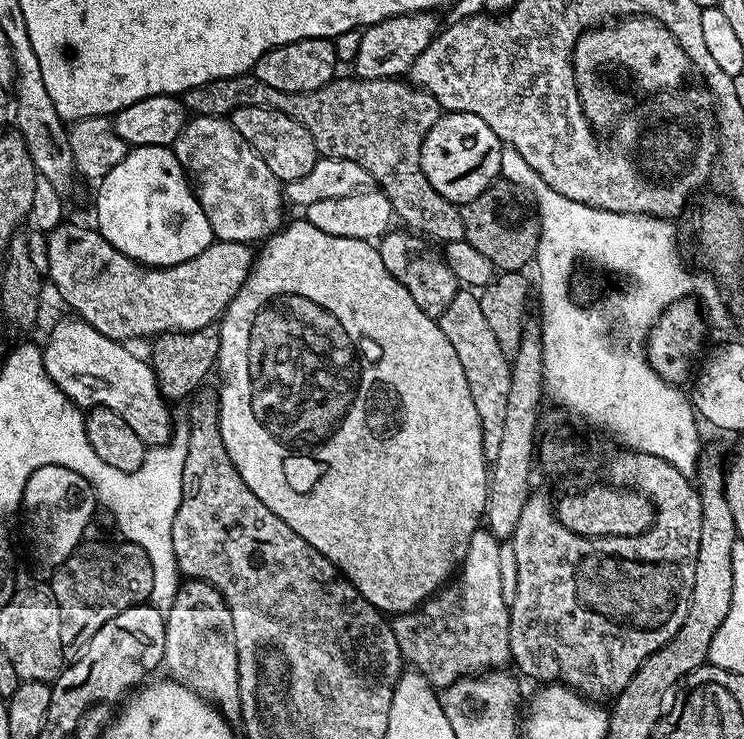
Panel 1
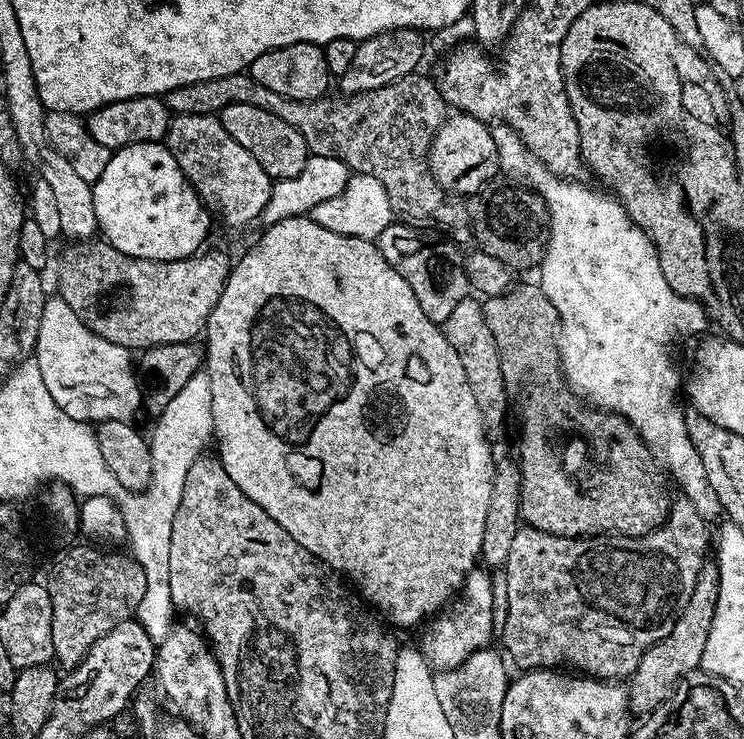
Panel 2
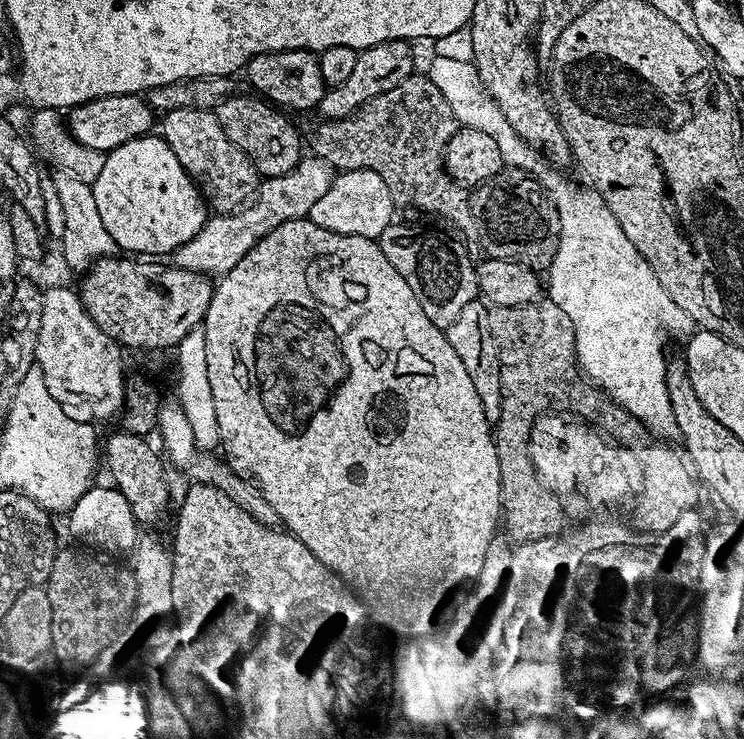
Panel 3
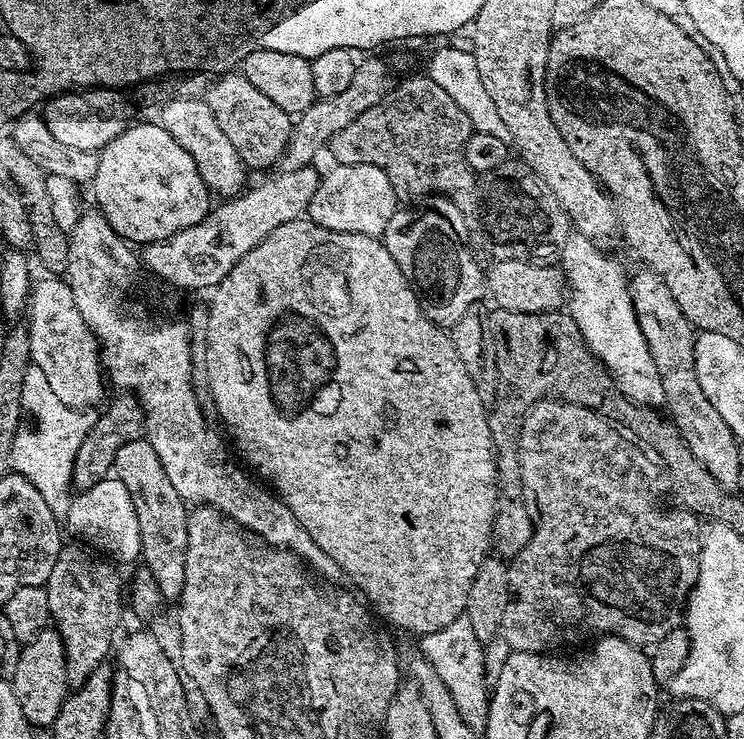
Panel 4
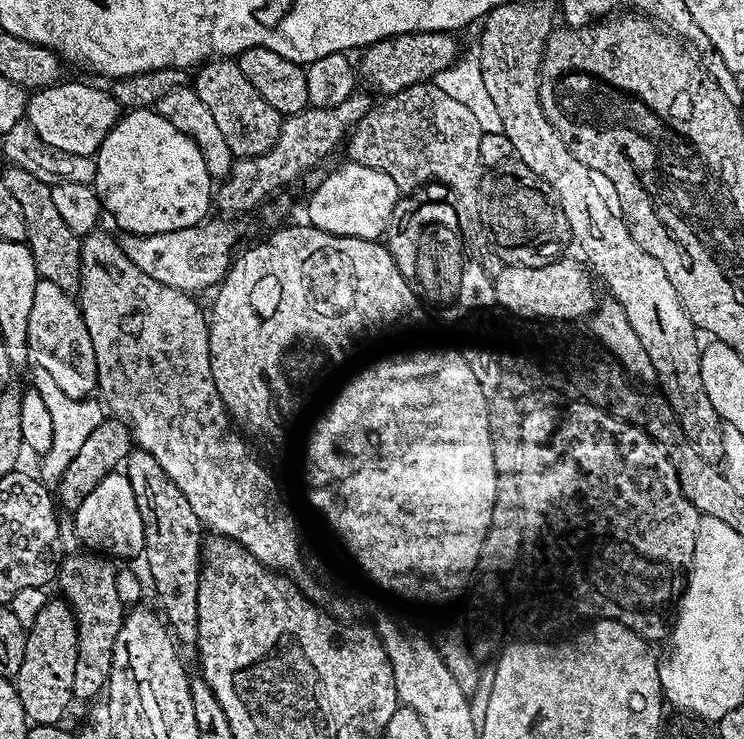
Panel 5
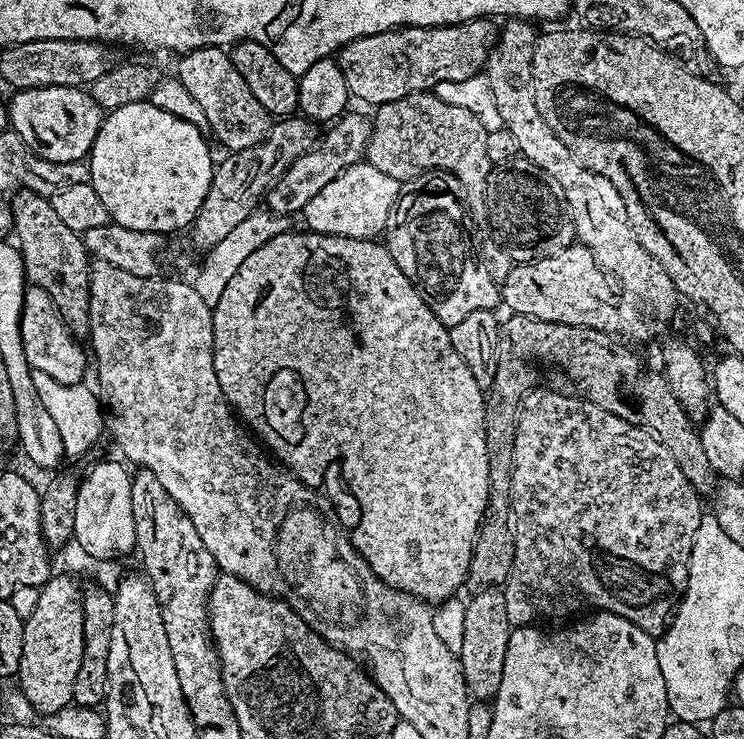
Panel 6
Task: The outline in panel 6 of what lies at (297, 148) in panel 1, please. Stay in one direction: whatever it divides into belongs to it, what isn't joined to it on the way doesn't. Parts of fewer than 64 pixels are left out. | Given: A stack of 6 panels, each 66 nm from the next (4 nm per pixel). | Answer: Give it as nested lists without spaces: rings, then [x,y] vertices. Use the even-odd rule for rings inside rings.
[[[223,47],[199,48],[193,52],[183,53],[174,69],[177,80],[186,86],[187,92],[198,102],[198,107],[206,114],[207,131],[216,135],[218,143],[228,152],[246,150],[258,146],[266,138],[274,123],[268,115],[266,106],[254,98],[250,86],[242,74],[234,67],[231,55]]]

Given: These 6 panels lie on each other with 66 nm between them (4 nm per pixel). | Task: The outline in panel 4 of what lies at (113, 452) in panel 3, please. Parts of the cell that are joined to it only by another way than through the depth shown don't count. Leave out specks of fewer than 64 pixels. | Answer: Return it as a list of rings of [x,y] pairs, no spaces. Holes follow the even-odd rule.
[[[146,438],[126,442],[126,446],[118,450],[114,476],[123,482],[126,490],[130,490],[134,514],[138,514],[143,563],[148,563],[145,564],[147,571],[156,579],[161,597],[165,601],[175,601],[182,594],[186,570],[186,526],[189,514],[186,501],[178,494],[178,490],[174,490],[170,478],[166,478],[166,470],[162,470],[162,462],[158,462],[158,454],[154,454],[154,446],[150,446]]]

